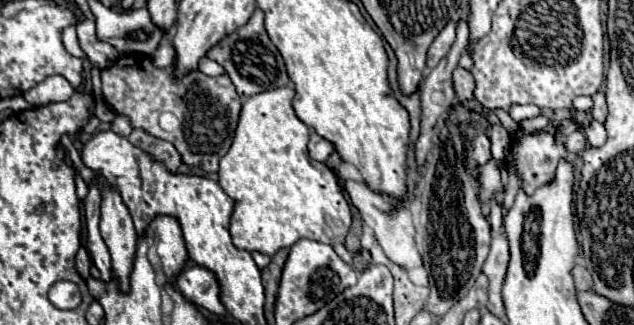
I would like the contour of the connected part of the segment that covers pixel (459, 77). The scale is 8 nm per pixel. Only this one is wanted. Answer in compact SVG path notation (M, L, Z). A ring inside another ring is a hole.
M465 68L453 70L453 88L461 102L473 100L473 76L469 74L469 70L465 70Z

